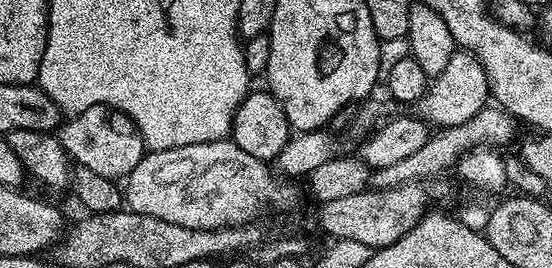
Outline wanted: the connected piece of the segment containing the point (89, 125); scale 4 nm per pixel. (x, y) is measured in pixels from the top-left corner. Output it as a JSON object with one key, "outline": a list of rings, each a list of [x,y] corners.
{"outline":[[[93,105],[73,115],[59,125],[56,135],[73,163],[115,182],[130,175],[146,153],[135,122],[123,110],[108,105]]]}

